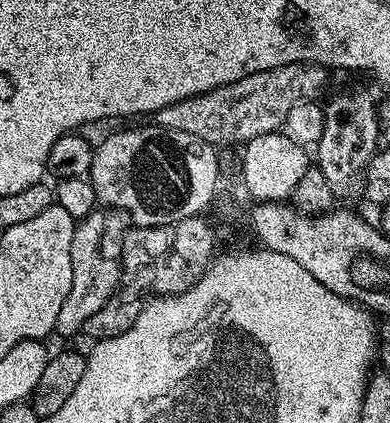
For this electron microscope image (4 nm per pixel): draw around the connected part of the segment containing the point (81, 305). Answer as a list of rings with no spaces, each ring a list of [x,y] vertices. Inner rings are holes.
[[[79,230],[71,238],[71,290],[63,306],[59,309],[59,318],[55,329],[56,335],[73,336],[84,329],[91,314],[99,314],[108,300],[117,293],[123,283],[121,261],[116,255],[105,252],[101,245],[101,236],[97,232]]]

